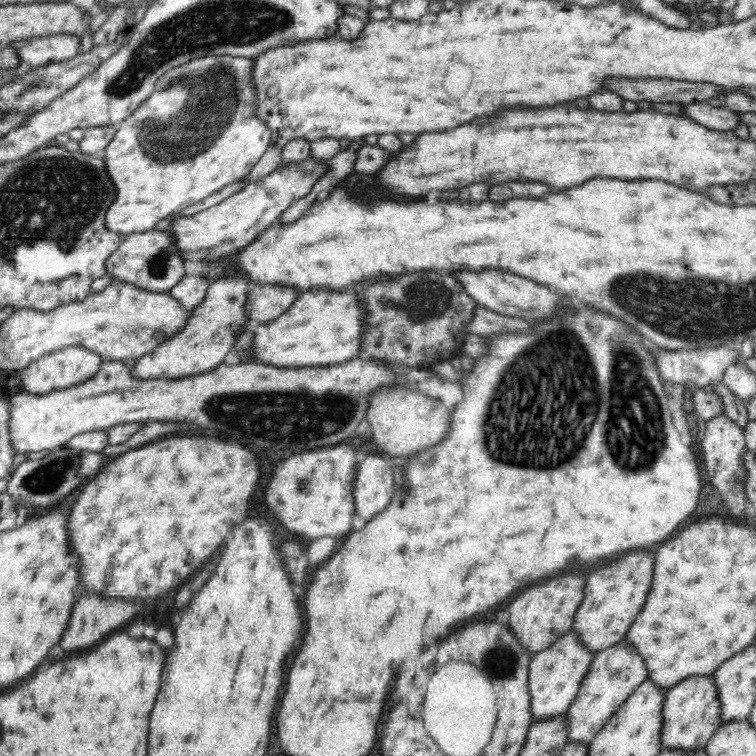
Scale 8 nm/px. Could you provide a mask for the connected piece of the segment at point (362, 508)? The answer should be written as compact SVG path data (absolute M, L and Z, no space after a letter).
M368 454L358 462L351 492L356 516L369 521L386 508L395 493L391 467L386 455Z

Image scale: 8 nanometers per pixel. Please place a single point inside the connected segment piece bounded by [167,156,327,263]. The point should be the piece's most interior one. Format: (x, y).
(218, 232)

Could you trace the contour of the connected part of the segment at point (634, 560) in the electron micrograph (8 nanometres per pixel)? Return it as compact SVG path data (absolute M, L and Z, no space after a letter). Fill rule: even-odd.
M634 550L586 577L584 598L573 623L573 630L586 649L596 654L625 638L652 589L653 575L654 550Z

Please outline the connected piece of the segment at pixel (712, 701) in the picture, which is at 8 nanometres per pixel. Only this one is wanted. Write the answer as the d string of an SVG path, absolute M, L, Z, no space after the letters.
M692 675L680 684L672 686L665 694L662 708L662 748L664 749L704 749L707 740L721 725L720 699L715 680L710 675Z

